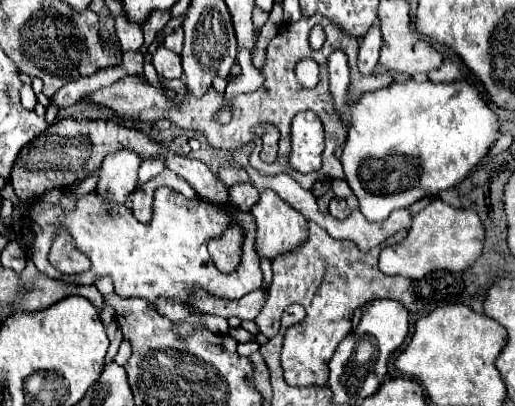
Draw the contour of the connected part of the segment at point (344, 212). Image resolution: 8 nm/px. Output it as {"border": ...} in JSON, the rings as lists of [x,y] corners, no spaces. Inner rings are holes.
{"border":[[[333,197],[331,203],[329,203],[329,213],[331,213],[335,219],[347,219],[347,215],[349,215],[347,201],[341,199],[341,197]]]}

